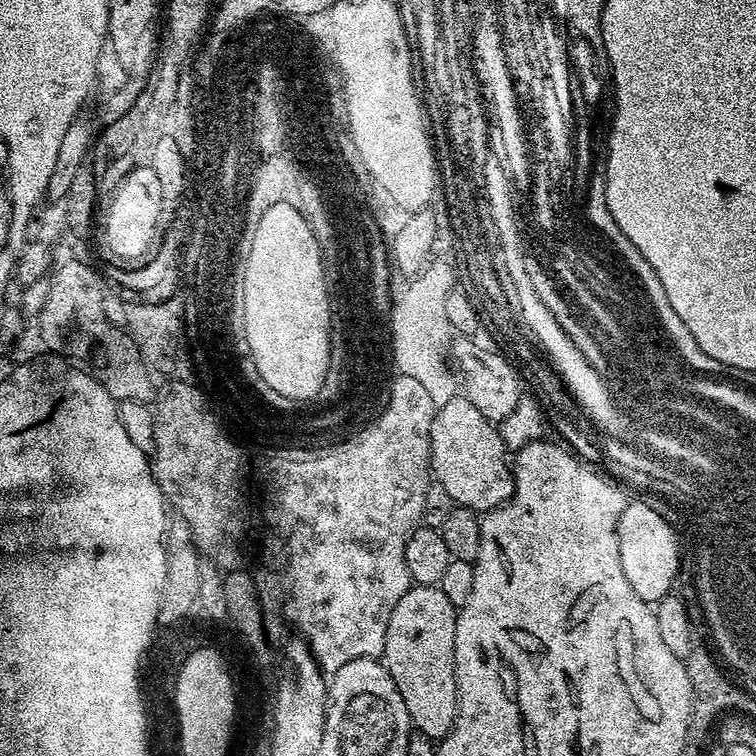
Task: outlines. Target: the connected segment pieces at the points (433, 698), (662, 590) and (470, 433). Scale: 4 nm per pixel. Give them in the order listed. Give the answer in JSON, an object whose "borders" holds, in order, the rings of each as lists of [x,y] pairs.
{"borders":[[[[416,584],[398,598],[398,606],[394,606],[394,614],[390,614],[390,626],[386,630],[386,646],[383,659],[388,665],[390,674],[406,702],[406,710],[410,714],[415,731],[428,735],[432,741],[439,742],[448,735],[456,724],[458,715],[456,707],[460,696],[456,693],[456,663],[454,662],[454,634],[456,633],[455,608],[442,594],[438,586]]],[[[651,503],[632,504],[625,507],[616,527],[618,554],[625,564],[626,582],[634,586],[638,598],[655,602],[673,591],[672,583],[680,572],[682,557],[675,552],[672,532],[663,520],[658,519],[658,510],[652,509]]],[[[457,394],[446,406],[436,409],[436,417],[432,423],[432,470],[435,483],[450,494],[453,505],[471,508],[477,514],[500,508],[511,500],[516,489],[514,464],[510,459],[510,451],[500,437],[500,429],[493,421],[487,420],[474,406],[467,395]]]]}

